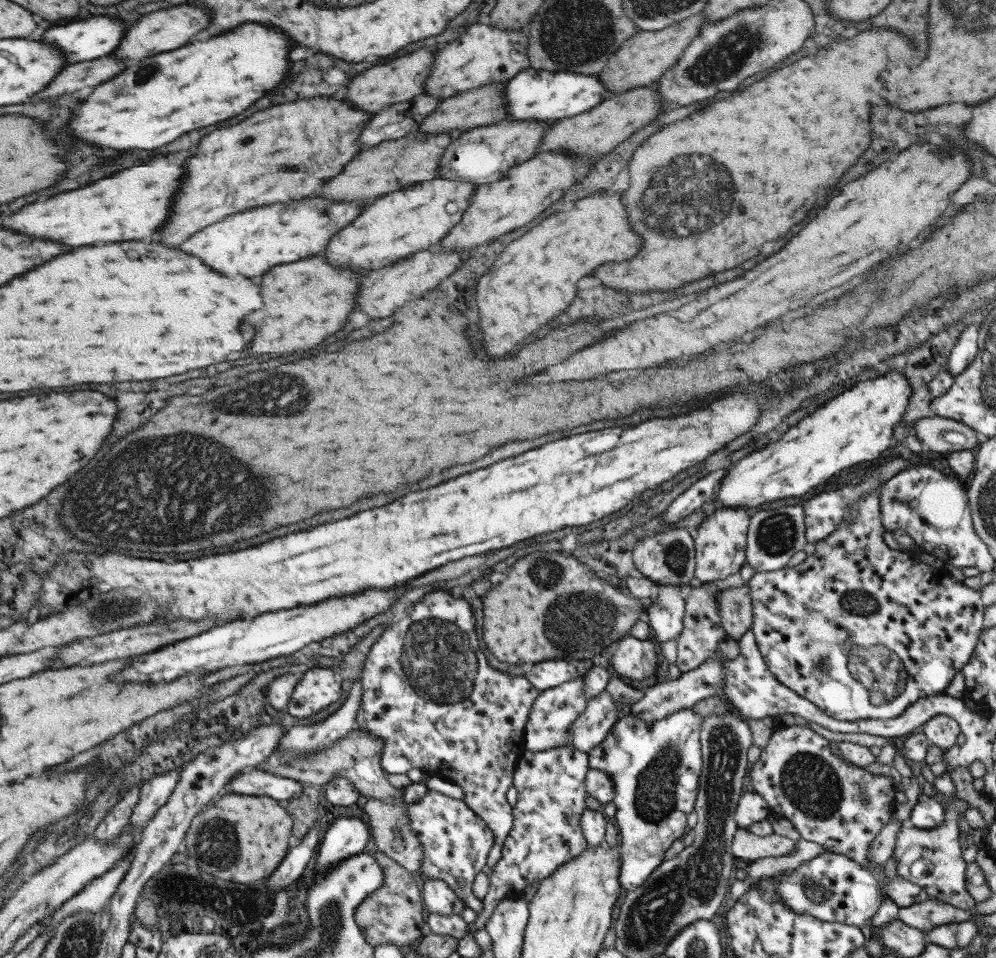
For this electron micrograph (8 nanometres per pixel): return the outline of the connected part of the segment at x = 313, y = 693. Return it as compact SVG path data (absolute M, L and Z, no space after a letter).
M309 668L295 683L286 704L286 712L298 719L317 714L339 698L341 678L336 670Z

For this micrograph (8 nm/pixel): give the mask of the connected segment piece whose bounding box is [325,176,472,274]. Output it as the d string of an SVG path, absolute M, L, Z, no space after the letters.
M437 176L384 194L366 205L359 218L345 226L345 230L331 236L331 242L325 248L325 258L333 266L359 268L361 274L390 265L440 242L461 220L471 199L471 187L467 183L441 180Z

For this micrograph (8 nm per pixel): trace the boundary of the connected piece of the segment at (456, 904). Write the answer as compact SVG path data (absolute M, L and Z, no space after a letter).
M425 880L420 895L426 914L459 915L464 906L464 902L442 880Z

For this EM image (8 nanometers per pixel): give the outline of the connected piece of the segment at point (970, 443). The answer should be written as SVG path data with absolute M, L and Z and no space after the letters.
M935 415L916 420L911 434L917 437L930 452L955 452L972 450L978 446L977 436L970 426L953 419L944 419Z

